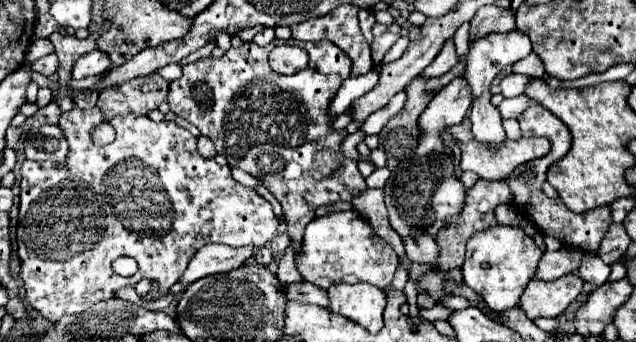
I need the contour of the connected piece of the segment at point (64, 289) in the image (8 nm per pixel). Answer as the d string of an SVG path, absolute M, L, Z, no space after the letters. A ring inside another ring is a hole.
M90 108L90 110L70 110L64 112L60 118L60 128L64 130L64 136L70 144L70 154L66 158L66 164L52 164L52 162L30 162L26 160L22 164L22 182L20 182L20 218L18 218L18 230L16 230L16 240L18 240L18 256L22 260L22 270L20 270L20 278L24 282L24 292L26 292L26 300L48 320L58 322L62 316L72 316L72 314L82 314L84 310L88 310L90 306L110 300L116 296L116 292L124 286L136 286L142 278L148 278L152 282L160 284L160 292L168 292L182 276L182 272L186 270L186 264L190 262L190 256L194 256L194 252L198 252L198 248L210 244L210 242L222 242L228 246L264 246L268 240L272 240L276 236L276 228L278 228L278 218L272 212L272 204L262 198L254 188L242 186L238 184L232 174L230 174L230 166L220 166L216 160L212 158L202 158L196 150L196 138L180 128L176 122L152 122L148 116L114 116L110 120L110 124L116 128L116 140L110 146L98 148L92 144L90 140L90 132L104 120L102 112L98 108ZM124 254L134 254L134 260L138 262L138 272L132 278L122 278L112 270L112 262Z

